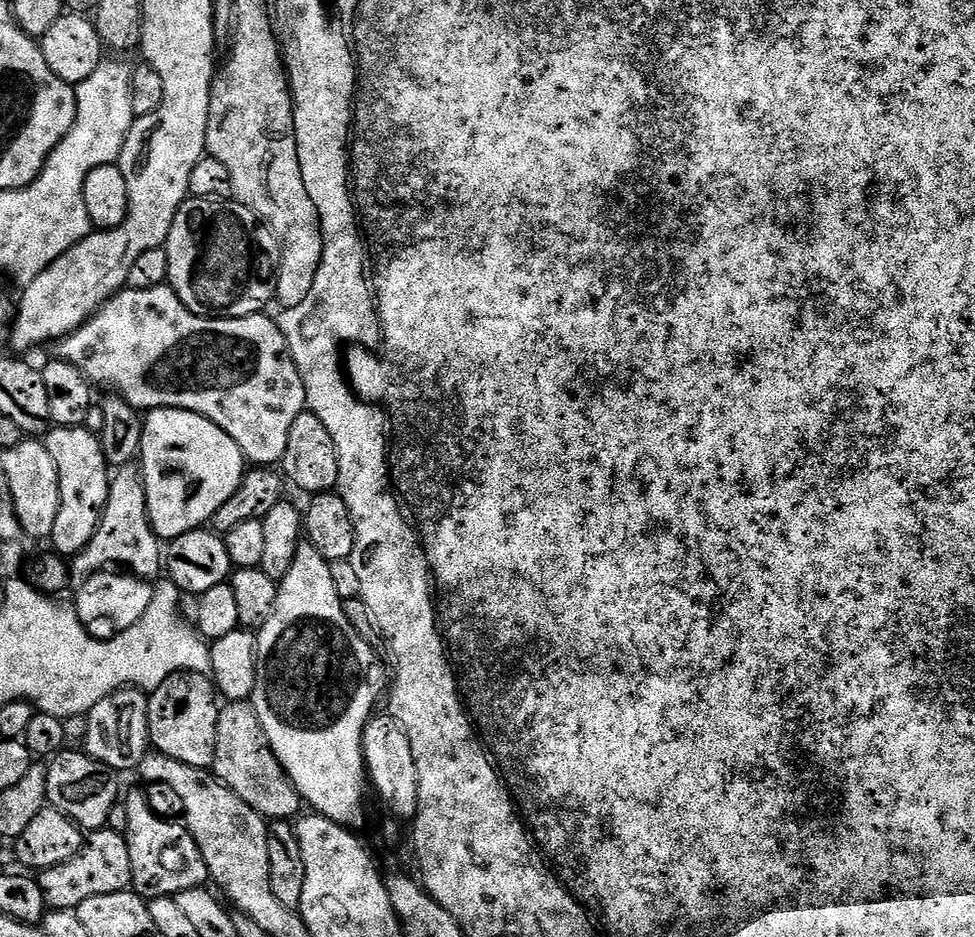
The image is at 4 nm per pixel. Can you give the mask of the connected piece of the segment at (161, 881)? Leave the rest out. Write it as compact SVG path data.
M140 792L130 793L123 803L128 819L126 839L132 867L131 887L137 896L174 898L182 890L199 888L209 879L206 862L183 823L175 824L172 820L163 820L162 817L155 816L147 798Z

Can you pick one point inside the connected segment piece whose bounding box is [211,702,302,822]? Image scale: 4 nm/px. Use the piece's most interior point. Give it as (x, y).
(244, 761)

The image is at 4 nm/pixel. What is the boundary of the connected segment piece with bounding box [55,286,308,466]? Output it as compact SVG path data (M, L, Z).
M161 286L151 288L150 290L134 290L133 288L125 287L117 292L112 299L107 300L100 307L100 311L95 312L77 332L71 332L69 336L59 341L55 348L55 355L59 359L78 366L78 370L82 370L84 377L93 385L99 386L101 384L104 388L112 388L108 390L123 396L124 401L132 408L137 410L181 408L182 410L190 410L194 414L202 414L206 418L210 418L210 422L214 422L222 430L226 430L226 434L230 434L230 438L234 438L234 442L238 442L238 450L242 450L245 461L252 466L276 466L281 463L286 454L290 428L294 420L305 412L308 403L304 383L294 366L292 356L288 353L286 338L282 334L279 323L273 317L271 320L268 314L253 314L243 316L237 320L214 320L210 316L199 316L191 312L180 301L178 294L170 286Z

